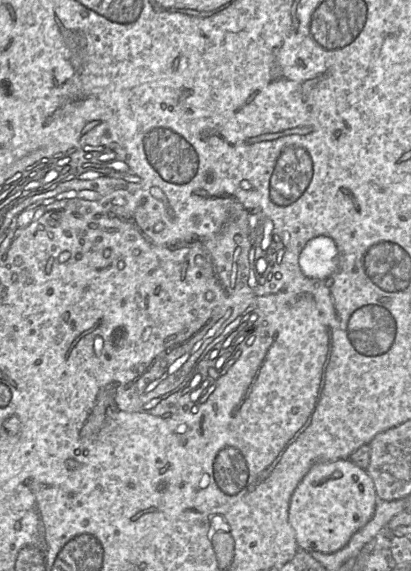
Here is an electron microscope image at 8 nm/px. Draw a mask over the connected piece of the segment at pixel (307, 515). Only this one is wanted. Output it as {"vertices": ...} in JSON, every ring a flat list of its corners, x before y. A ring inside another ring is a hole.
{"vertices":[[348,458,314,464,295,488,289,504,288,520,299,549,334,553,373,517,377,495,366,470]]}

